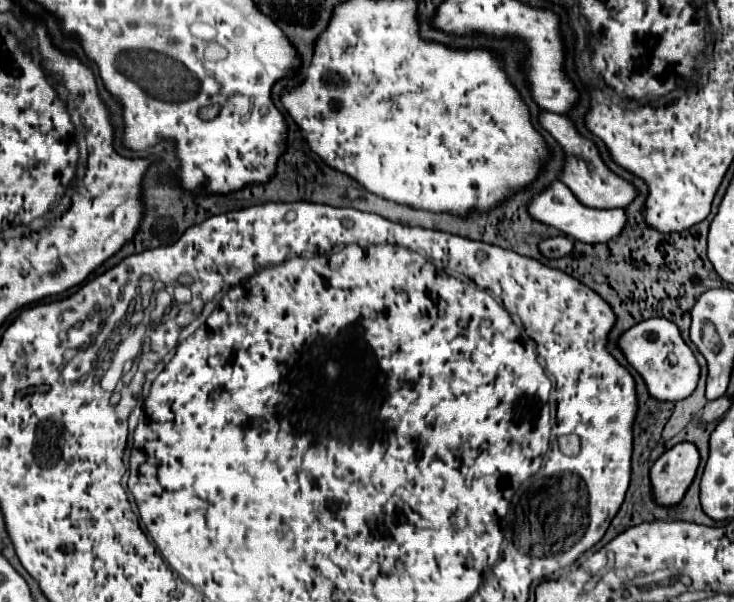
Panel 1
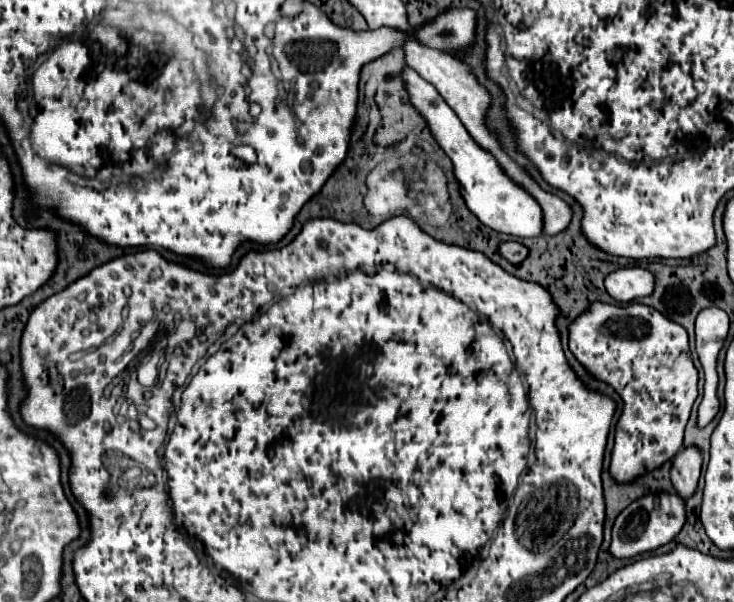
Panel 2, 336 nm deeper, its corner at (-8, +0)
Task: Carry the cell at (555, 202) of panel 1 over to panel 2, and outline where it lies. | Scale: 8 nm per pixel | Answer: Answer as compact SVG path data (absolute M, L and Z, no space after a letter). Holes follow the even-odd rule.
M411 67L403 71L403 79L407 83L413 105L429 123L431 133L435 135L441 149L451 157L455 167L455 177L461 183L461 195L465 197L469 211L473 211L481 223L485 223L495 231L515 237L541 237L545 229L545 219L537 199L529 191L525 191L519 183L515 183L501 169L501 165L489 151L485 151L475 143L475 139L471 139L463 123L455 115L455 111L451 111L451 107L443 101L443 97L435 91L435 87L431 87L425 79L421 79Z

